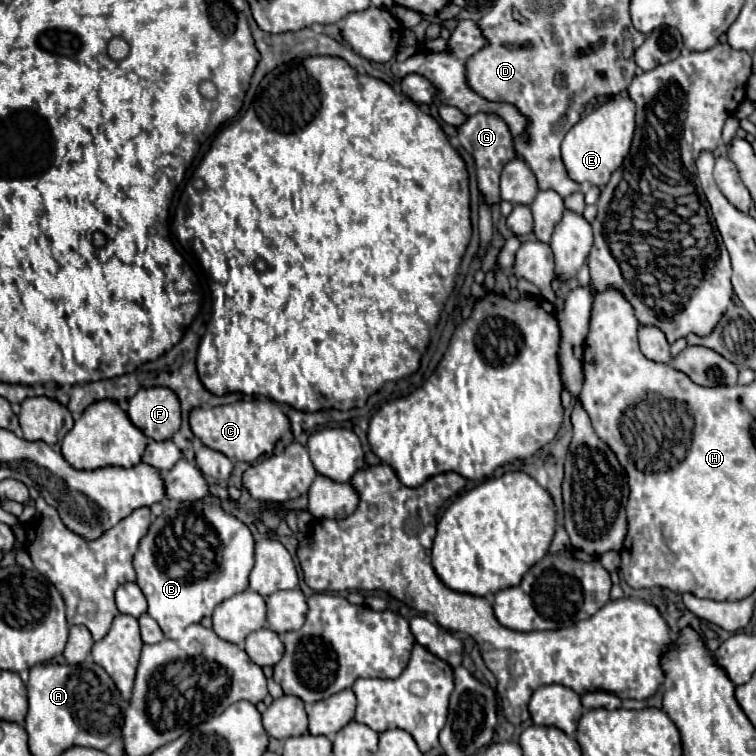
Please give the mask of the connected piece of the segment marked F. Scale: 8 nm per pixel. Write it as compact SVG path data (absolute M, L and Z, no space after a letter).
M168 387L140 389L128 405L132 423L154 441L166 441L180 429L180 401Z

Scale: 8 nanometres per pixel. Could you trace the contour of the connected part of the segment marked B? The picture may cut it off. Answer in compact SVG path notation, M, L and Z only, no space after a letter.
M206 501L166 503L166 505L164 505L164 513L162 513L160 517L154 517L154 519L152 519L152 523L150 523L150 527L148 527L148 533L140 539L138 551L136 551L136 555L134 555L134 569L136 569L136 575L138 575L136 583L138 583L138 587L142 589L146 601L148 601L148 615L160 625L160 629L164 631L164 635L166 635L168 639L178 639L178 637L182 635L182 631L184 631L188 625L200 623L202 617L210 617L212 611L214 611L214 607L216 607L218 603L222 603L224 599L228 599L228 597L232 597L232 595L236 595L236 593L240 593L240 591L244 591L244 589L248 589L248 575L250 575L250 571L252 571L252 565L254 565L254 537L252 537L248 525L244 525L240 519L236 519L234 515L230 515L228 511L224 511L222 507L210 505L210 503L206 503Z

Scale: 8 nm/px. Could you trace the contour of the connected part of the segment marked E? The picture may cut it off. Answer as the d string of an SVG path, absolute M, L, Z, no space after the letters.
M628 95L610 97L598 109L582 117L564 137L562 141L562 161L568 169L570 179L582 183L588 181L592 185L608 183L612 171L620 167L624 157L628 155L632 135L634 135L634 103Z

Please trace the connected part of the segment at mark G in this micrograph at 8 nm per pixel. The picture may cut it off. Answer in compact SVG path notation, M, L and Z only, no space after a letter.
M476 113L472 117L466 117L466 121L462 125L456 127L458 131L458 139L462 143L462 147L474 157L476 161L476 171L478 171L478 187L480 191L486 195L486 203L498 203L500 201L500 189L498 189L498 181L500 181L500 173L504 163L508 163L510 159L514 159L514 141L512 135L506 127L506 123L498 117L498 115L488 115L488 113Z

